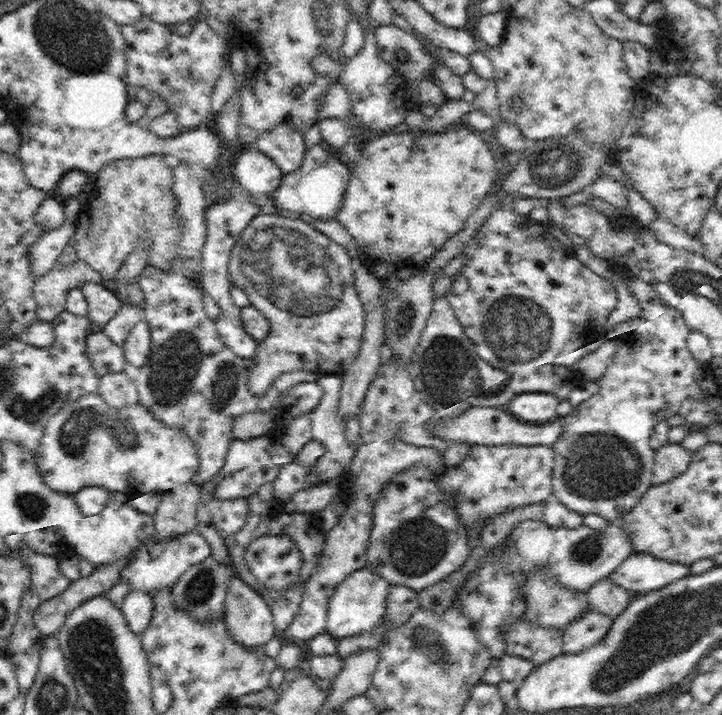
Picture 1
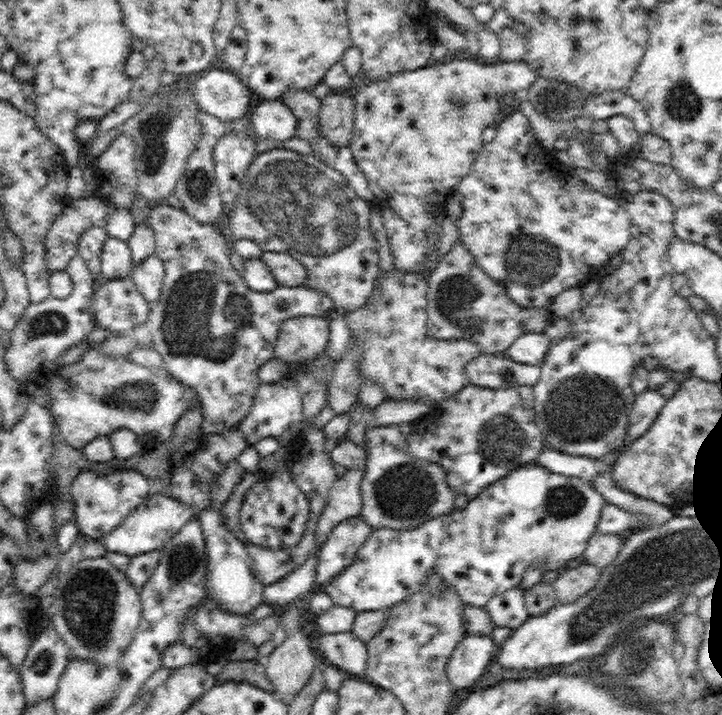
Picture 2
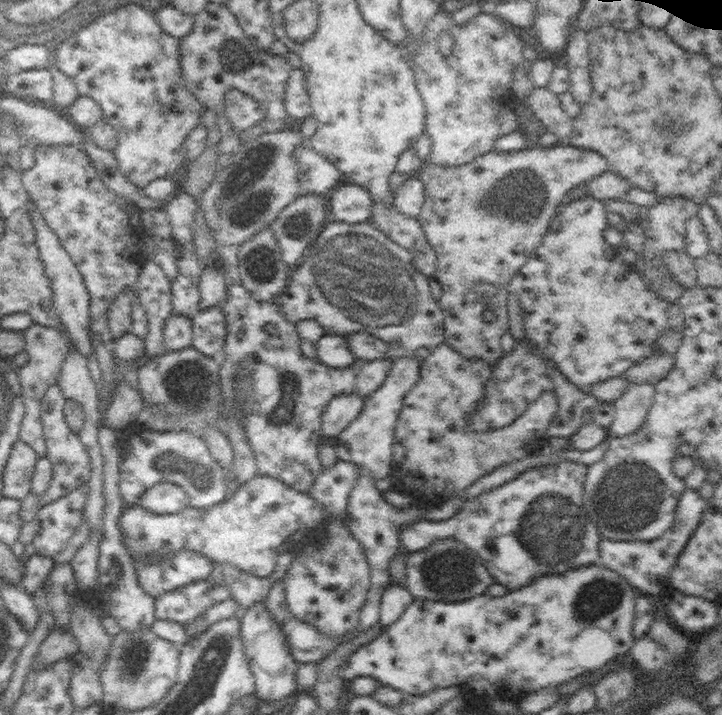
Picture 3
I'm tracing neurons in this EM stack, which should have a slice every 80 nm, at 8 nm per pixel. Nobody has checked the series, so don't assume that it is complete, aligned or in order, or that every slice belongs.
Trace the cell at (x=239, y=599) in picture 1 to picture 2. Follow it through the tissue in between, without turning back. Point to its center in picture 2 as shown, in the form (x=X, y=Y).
(x=230, y=577)

